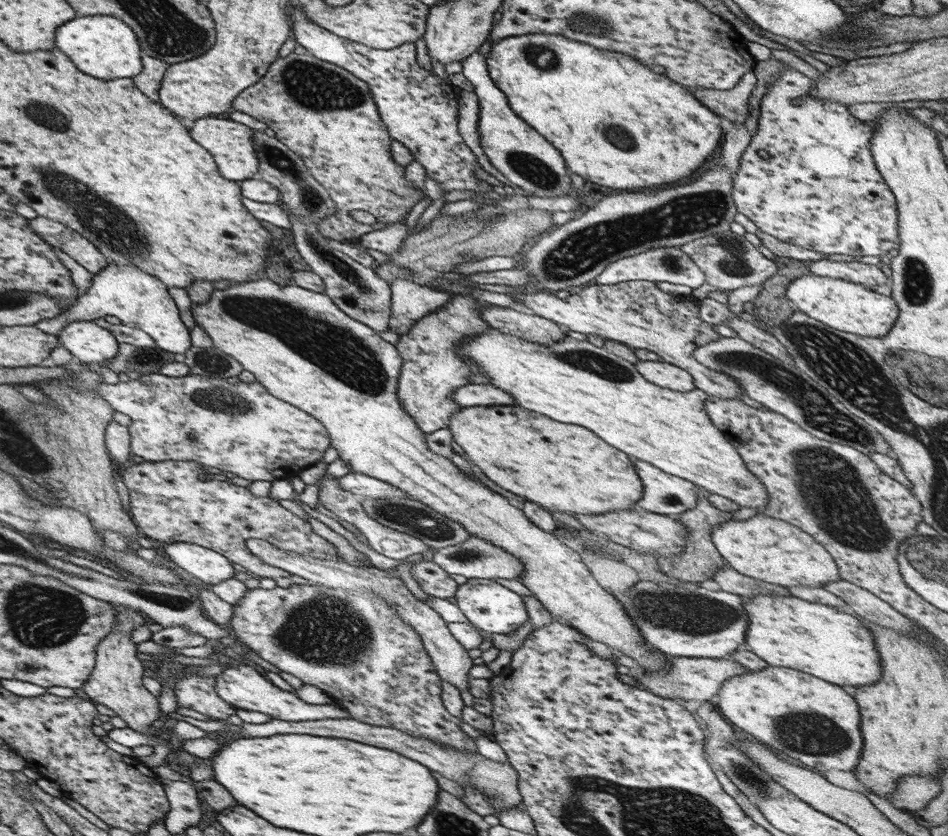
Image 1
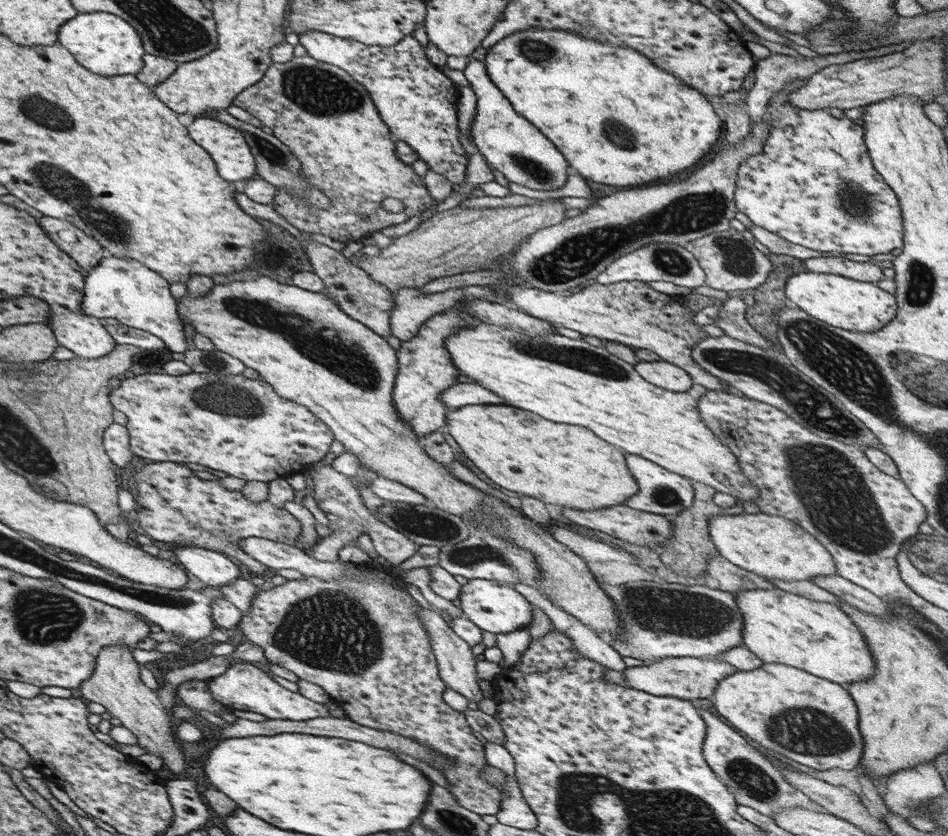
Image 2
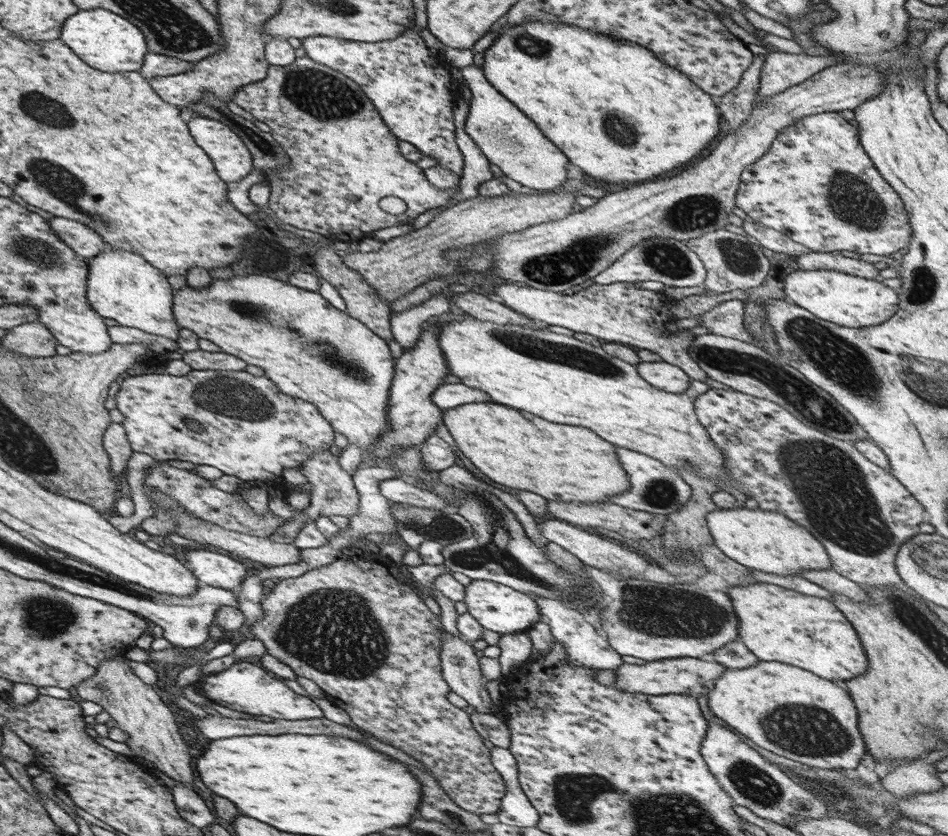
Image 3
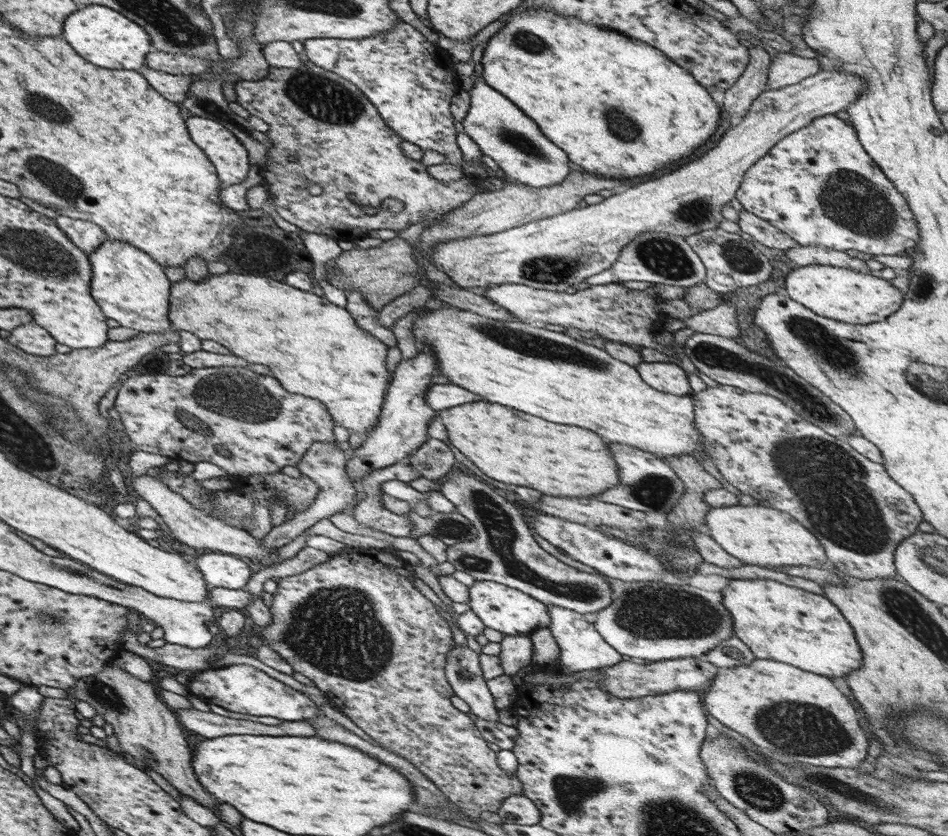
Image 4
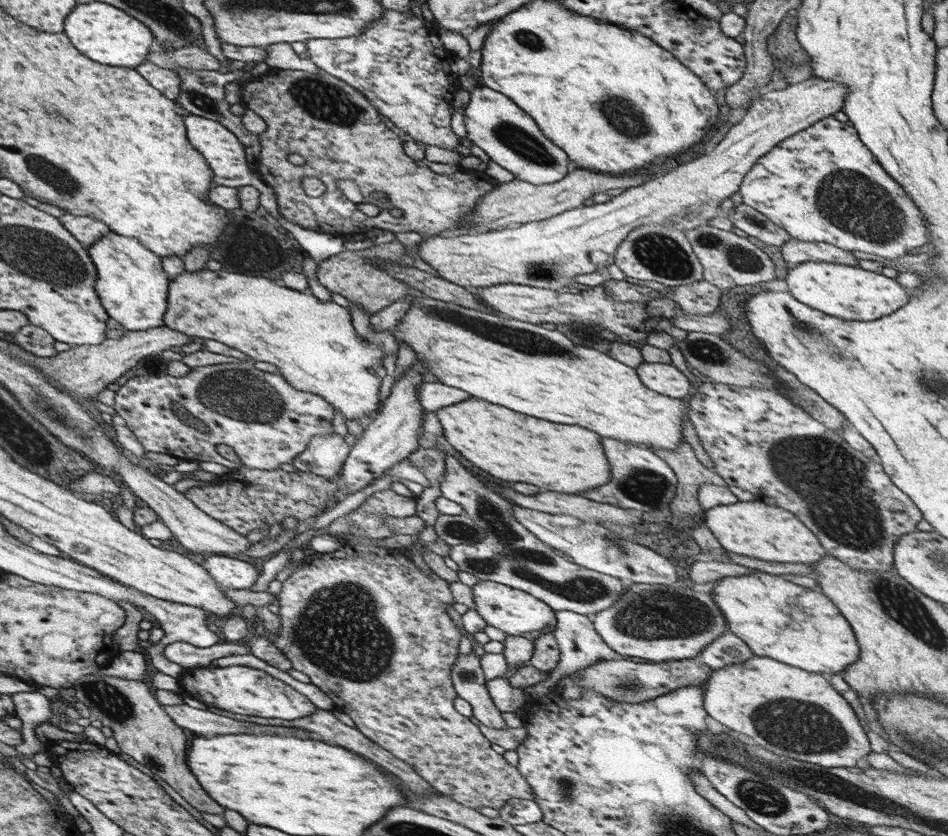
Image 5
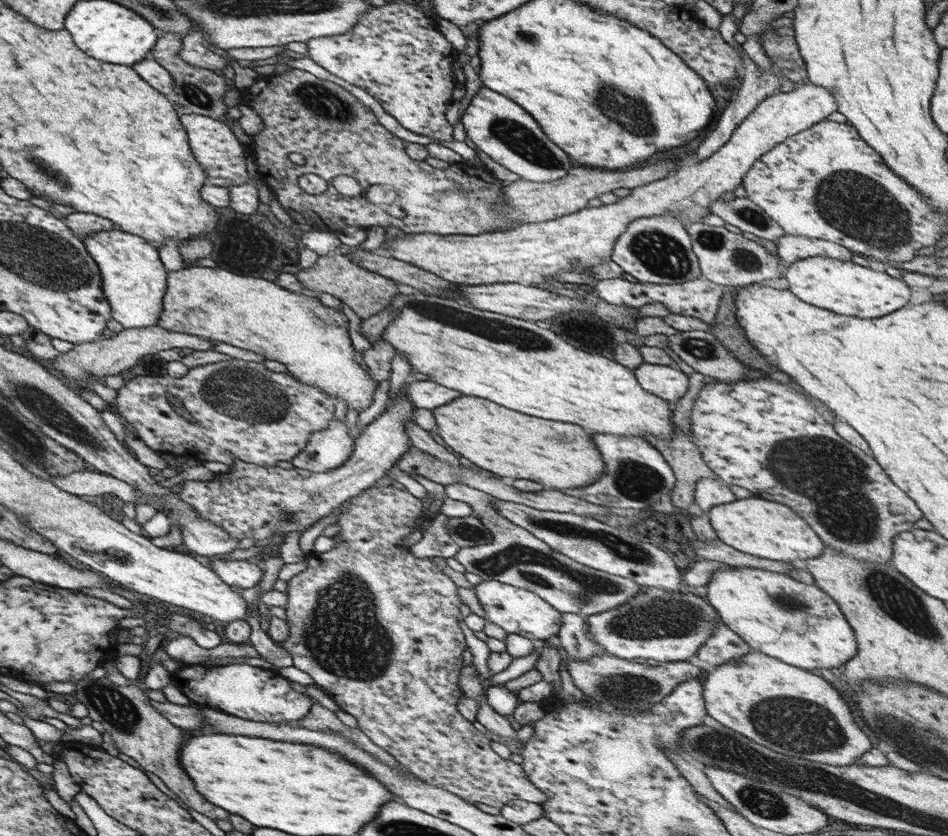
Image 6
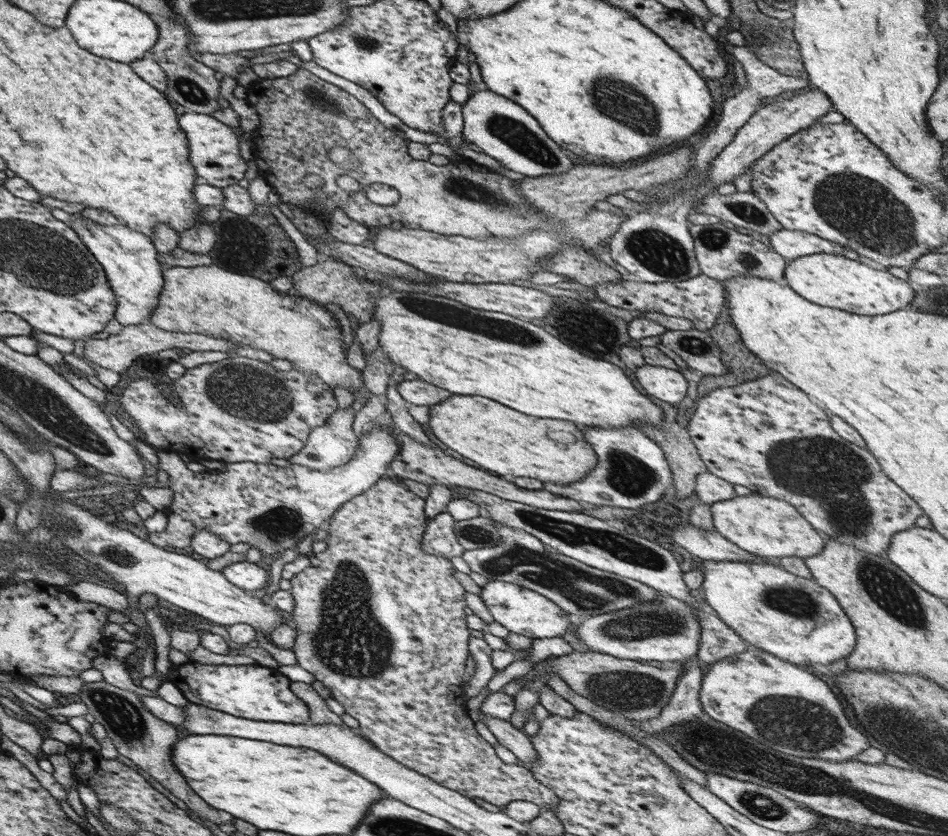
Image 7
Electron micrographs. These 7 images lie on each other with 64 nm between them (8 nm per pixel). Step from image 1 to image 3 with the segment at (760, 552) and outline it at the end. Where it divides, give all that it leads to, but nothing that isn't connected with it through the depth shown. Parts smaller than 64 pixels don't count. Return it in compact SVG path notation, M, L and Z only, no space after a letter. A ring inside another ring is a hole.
M717 509L706 514L706 527L714 544L727 558L750 570L779 574L797 575L802 570L827 570L830 560L821 543L809 534L805 527L783 514L761 510Z

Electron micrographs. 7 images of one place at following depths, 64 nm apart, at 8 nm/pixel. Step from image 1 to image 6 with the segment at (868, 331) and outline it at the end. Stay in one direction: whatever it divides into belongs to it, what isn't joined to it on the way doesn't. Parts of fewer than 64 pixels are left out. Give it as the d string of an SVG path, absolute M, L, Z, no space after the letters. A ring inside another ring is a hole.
M813 256L786 264L786 267L783 278L788 284L789 292L807 304L835 314L875 320L898 311L909 302L909 287L901 279L873 271L849 260Z

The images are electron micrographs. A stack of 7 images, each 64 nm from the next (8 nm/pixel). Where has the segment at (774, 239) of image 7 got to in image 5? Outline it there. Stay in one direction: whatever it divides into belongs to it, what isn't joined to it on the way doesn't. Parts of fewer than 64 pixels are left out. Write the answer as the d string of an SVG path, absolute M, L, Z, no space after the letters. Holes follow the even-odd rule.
M790 238L780 247L780 253L783 260L792 265L800 262L809 262L810 260L820 260L821 262L856 266L858 257L851 251L841 250L832 244L825 242L801 242L794 238Z

